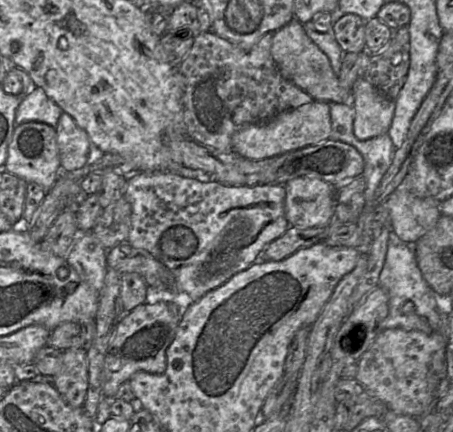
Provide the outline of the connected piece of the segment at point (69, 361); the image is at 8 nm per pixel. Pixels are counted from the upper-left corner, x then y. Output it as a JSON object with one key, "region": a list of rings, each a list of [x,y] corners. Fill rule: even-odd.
{"region":[[[70,348],[62,351],[63,366],[52,378],[53,385],[74,408],[85,402],[88,389],[87,353],[85,348]]]}

